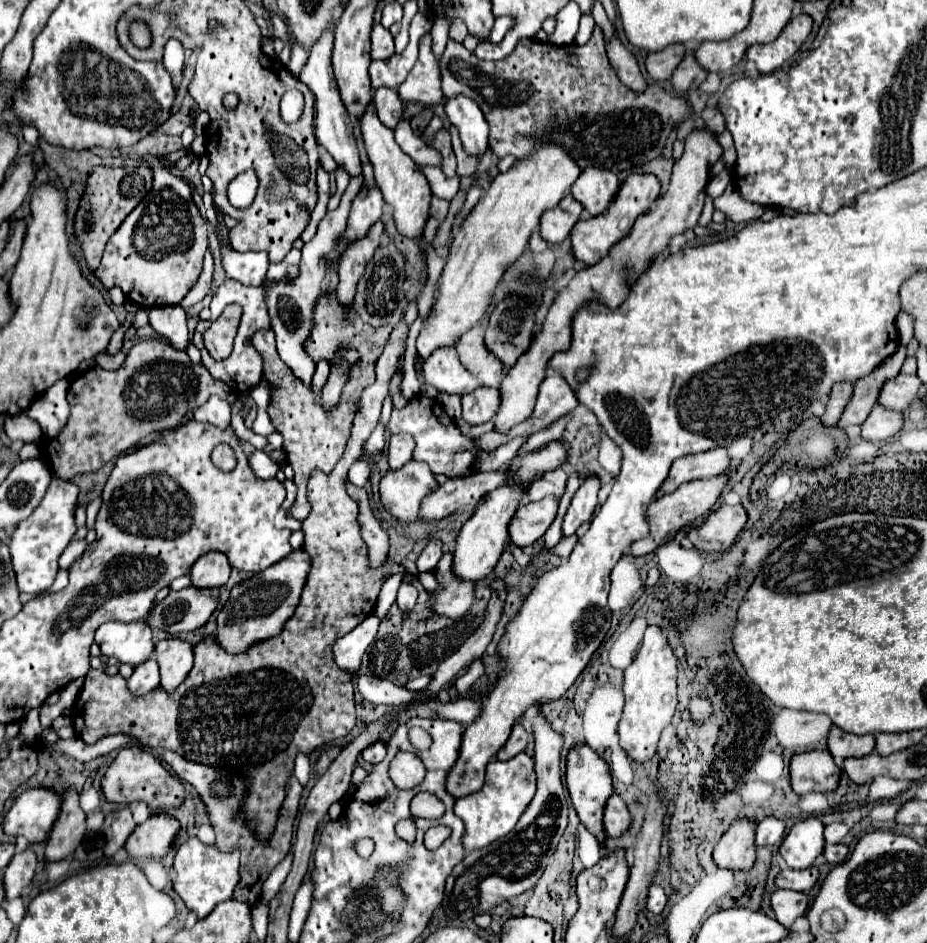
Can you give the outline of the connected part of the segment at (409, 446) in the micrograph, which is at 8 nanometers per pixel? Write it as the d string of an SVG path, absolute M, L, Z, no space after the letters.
M406 433L392 435L388 441L388 465L390 469L400 469L406 461L412 459L414 439Z

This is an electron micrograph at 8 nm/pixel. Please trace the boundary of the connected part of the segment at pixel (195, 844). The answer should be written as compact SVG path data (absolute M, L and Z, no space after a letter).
M190 837L178 847L174 855L172 867L174 891L184 899L188 909L196 911L198 917L204 919L218 903L228 901L232 897L234 887L238 885L238 867L240 867L238 847L234 847L234 851L220 851L216 845L204 845L198 837Z

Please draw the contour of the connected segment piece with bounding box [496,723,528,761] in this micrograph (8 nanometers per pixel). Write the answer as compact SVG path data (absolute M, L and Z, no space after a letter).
M516 723L514 729L512 729L512 733L510 733L510 739L508 739L506 745L498 751L496 757L498 757L500 761L512 759L514 755L522 753L522 751L526 749L526 745L528 745L528 733L526 733L526 729L524 729L520 723Z

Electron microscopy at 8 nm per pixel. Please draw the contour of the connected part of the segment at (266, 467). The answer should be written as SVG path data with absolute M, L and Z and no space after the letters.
M256 449L256 451L248 457L248 465L250 465L250 469L254 471L254 475L256 475L258 479L270 479L270 477L274 477L274 473L280 469L280 465L278 465L278 463L272 463L272 459L270 459L266 453L262 453L260 449Z

